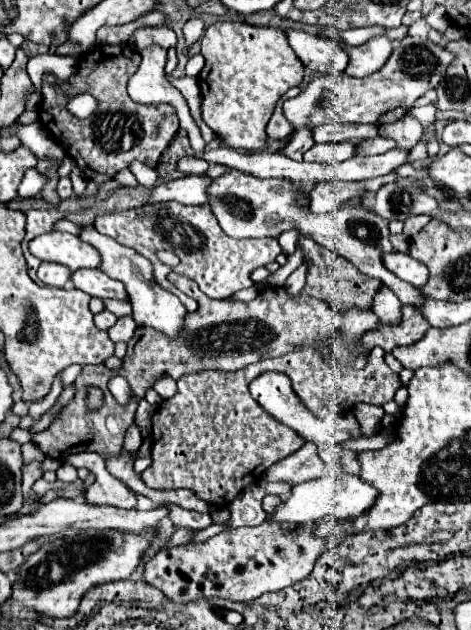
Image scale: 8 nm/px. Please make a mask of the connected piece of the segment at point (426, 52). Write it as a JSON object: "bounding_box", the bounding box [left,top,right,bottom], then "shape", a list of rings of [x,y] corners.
{"bounding_box":[284,36,454,128],"shape":[[[406,36],[402,44],[394,48],[384,68],[380,68],[380,72],[374,72],[372,76],[350,78],[346,74],[320,74],[312,78],[306,90],[302,90],[296,98],[284,102],[284,116],[288,118],[292,128],[320,126],[328,122],[356,122],[374,126],[395,122],[412,108],[412,104],[426,90],[438,86],[452,60],[454,56],[442,46],[430,40]]]}

